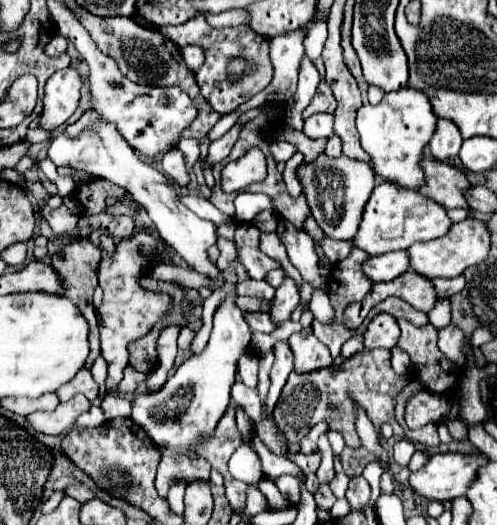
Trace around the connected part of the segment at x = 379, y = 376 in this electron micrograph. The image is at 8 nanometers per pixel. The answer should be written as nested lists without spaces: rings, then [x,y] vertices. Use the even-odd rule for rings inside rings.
[[[361,350],[355,356],[351,356],[349,360],[345,360],[335,374],[333,374],[331,368],[323,368],[323,370],[317,370],[313,374],[303,374],[303,376],[291,372],[289,380],[287,380],[279,400],[277,400],[277,408],[273,410],[273,416],[275,416],[275,422],[277,422],[279,430],[287,436],[287,440],[291,444],[297,444],[317,422],[327,422],[329,430],[337,430],[337,432],[343,434],[347,446],[359,448],[361,442],[359,442],[359,436],[357,436],[357,430],[355,430],[358,406],[361,406],[366,411],[377,430],[381,428],[383,422],[389,422],[393,426],[395,434],[401,436],[401,426],[395,420],[394,406],[396,404],[395,396],[406,385],[406,380],[405,375],[398,375],[391,368],[391,364],[389,364],[389,350]]]

